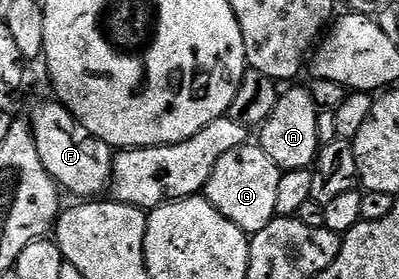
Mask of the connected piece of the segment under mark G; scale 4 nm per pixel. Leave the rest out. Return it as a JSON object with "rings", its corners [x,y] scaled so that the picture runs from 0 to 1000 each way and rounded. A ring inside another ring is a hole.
{"rings":[[[619,516],[551,559],[541,602],[531,602],[531,631],[521,631],[521,659],[511,703],[591,817],[602,817],[619,846],[649,839],[692,778],[692,688],[702,663],[699,609],[682,573],[657,541],[654,520]]]}

